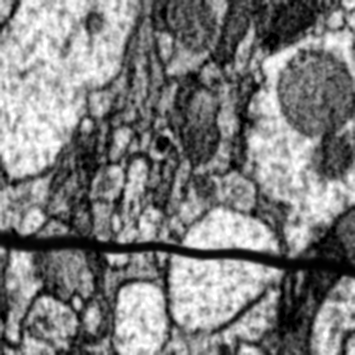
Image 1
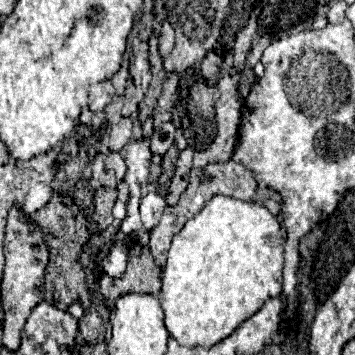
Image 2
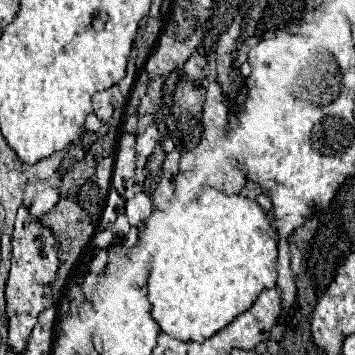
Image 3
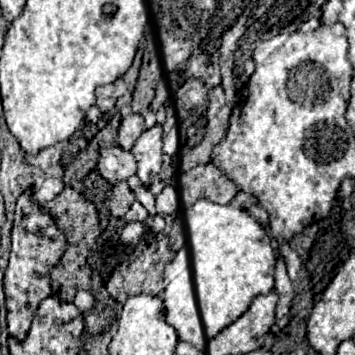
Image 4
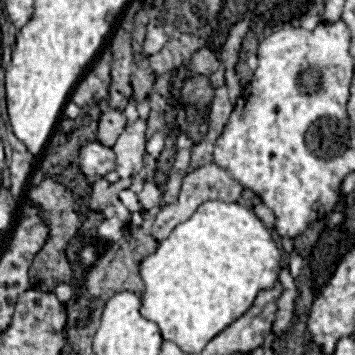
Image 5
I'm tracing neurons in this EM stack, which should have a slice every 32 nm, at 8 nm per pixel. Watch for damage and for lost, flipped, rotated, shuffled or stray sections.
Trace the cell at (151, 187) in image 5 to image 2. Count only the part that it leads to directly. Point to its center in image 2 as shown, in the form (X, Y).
(151, 208)

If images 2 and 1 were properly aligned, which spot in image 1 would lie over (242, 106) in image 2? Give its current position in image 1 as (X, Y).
(241, 115)

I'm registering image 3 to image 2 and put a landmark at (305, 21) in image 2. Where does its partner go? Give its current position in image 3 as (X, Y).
(293, 24)

